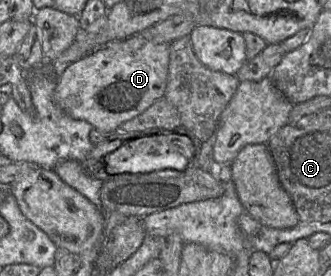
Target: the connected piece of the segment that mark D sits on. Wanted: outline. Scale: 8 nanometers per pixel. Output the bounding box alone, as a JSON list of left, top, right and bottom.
[54,34,170,135]

